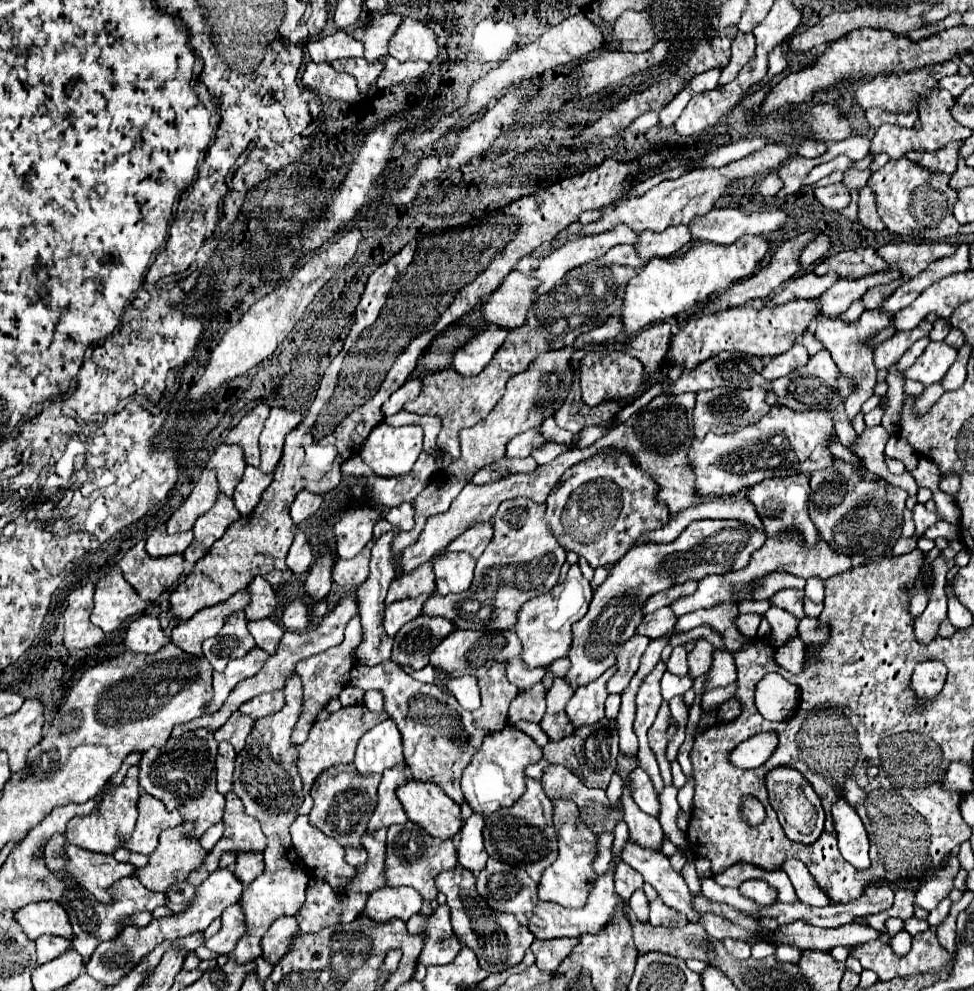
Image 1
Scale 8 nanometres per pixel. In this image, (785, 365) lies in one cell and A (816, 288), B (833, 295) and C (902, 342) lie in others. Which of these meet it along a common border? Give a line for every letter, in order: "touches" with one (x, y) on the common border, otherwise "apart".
A: apart
B: apart
C: apart

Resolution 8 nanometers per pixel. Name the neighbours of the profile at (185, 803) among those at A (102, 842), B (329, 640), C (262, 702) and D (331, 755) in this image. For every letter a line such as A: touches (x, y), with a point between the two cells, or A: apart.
A: touches (138, 777)
B: touches (193, 730)
C: apart
D: apart

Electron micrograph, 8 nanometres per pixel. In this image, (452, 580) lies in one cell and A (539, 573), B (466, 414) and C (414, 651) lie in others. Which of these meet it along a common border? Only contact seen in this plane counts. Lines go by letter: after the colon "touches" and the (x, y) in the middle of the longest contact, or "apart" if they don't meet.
A: touches (462, 590)
B: apart
C: apart

